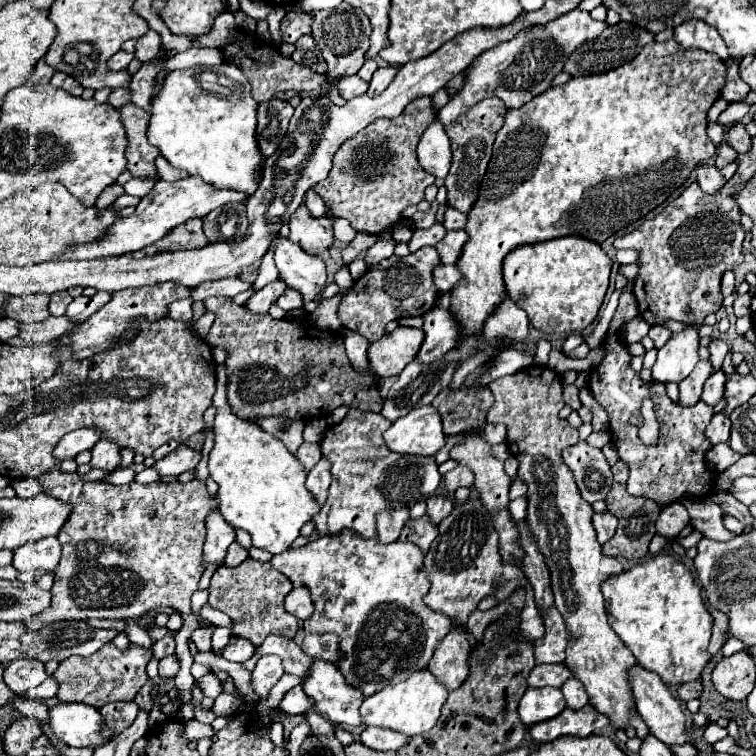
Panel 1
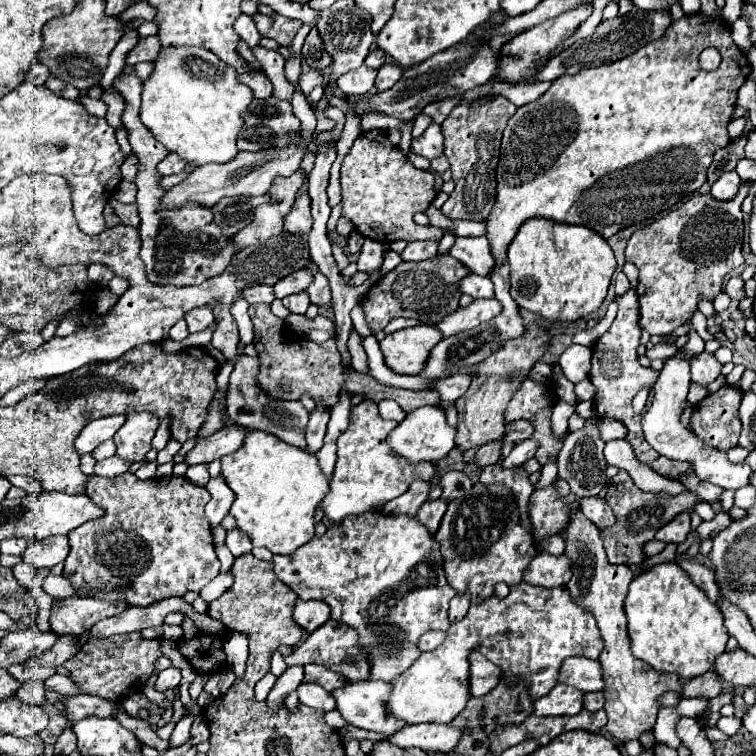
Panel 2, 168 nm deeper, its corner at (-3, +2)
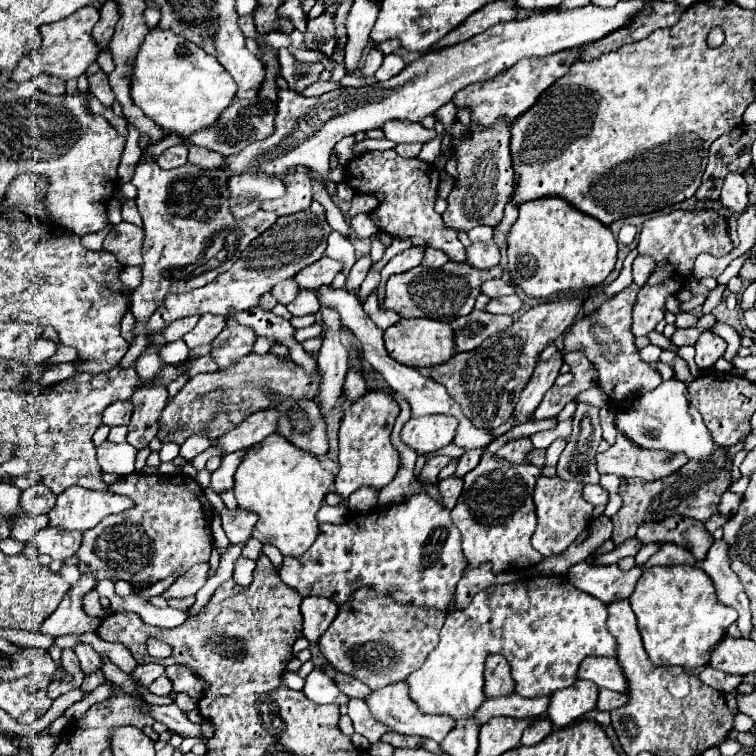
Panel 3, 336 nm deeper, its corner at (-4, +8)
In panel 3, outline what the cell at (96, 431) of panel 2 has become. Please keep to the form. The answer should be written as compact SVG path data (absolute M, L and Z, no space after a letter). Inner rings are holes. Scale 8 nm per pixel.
M118 400L116 404L112 404L108 410L104 410L104 416L102 416L102 424L106 426L128 426L130 422L130 416L132 416L132 402L130 400Z

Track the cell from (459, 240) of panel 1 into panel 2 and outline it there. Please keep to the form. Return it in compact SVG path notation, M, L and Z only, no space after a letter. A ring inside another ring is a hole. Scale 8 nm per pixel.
M457 236L453 248L449 250L449 254L455 260L459 260L463 266L467 266L473 274L479 274L479 276L489 276L493 268L493 258L489 252L491 250L485 236L477 236L477 238Z

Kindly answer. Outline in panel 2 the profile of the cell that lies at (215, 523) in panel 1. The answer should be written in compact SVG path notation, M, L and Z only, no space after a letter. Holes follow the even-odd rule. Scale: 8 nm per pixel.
M223 476L211 478L207 482L207 490L211 492L211 500L205 506L205 516L207 516L209 524L215 528L227 516L233 500L235 500L235 494L231 494L231 488L223 482Z

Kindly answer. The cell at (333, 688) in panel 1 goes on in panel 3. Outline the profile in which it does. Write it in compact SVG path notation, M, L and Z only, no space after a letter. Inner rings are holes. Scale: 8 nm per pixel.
M406 682L374 690L372 696L368 696L366 704L372 708L372 714L376 716L376 720L388 724L394 732L400 732L400 734L414 734L414 736L424 736L424 738L432 738L432 740L440 742L456 726L452 716L442 716L442 714L430 716L430 714L420 712L416 702L410 698L410 686Z

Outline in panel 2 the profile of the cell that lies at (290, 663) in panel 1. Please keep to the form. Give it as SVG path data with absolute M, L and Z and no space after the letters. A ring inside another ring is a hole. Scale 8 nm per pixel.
M305 666L305 680L303 682L315 682L319 686L323 686L325 690L335 690L339 686L343 686L343 676L333 672L333 670L327 670L327 668L321 668L321 666Z

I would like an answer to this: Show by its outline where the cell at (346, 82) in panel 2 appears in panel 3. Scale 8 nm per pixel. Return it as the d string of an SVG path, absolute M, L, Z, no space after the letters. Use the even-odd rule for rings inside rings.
M374 46L374 48L368 52L368 56L366 56L366 62L364 62L362 74L364 74L364 76L372 76L372 74L380 68L382 58L384 58L384 54L382 54L380 50L376 50L376 46Z

